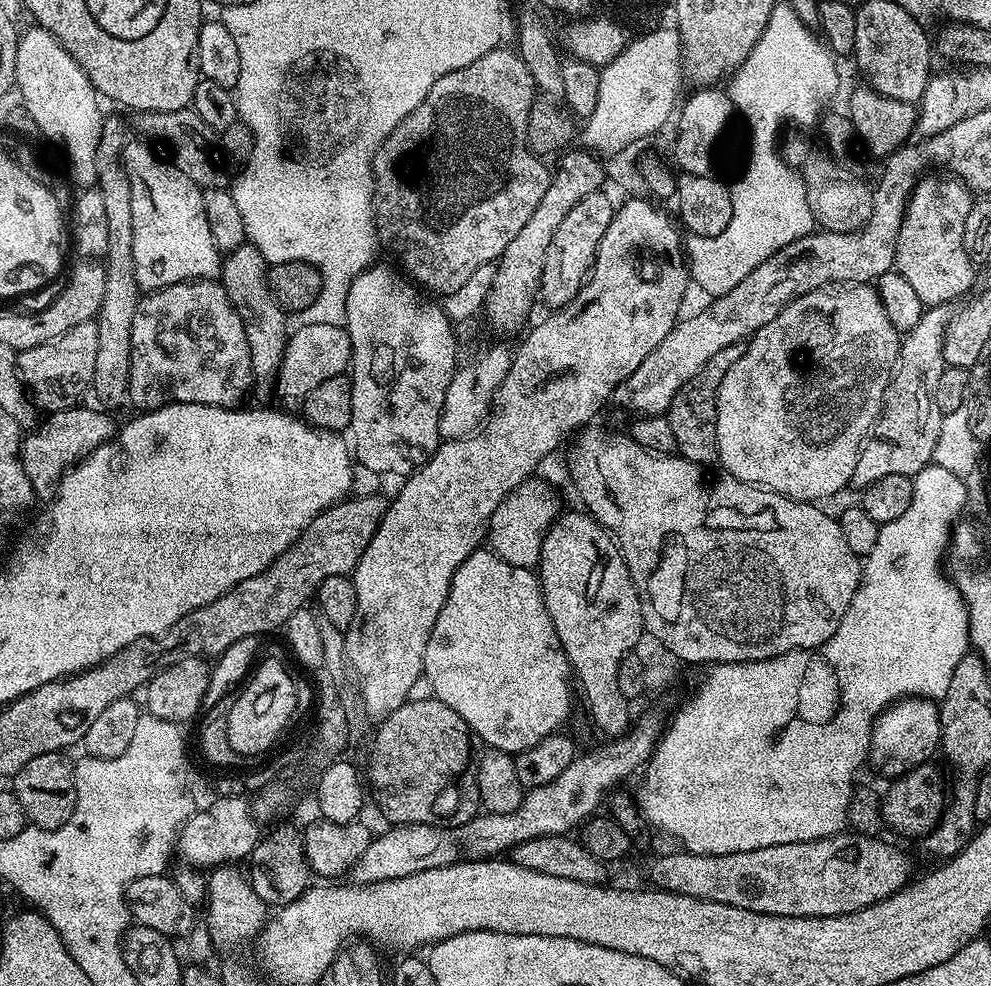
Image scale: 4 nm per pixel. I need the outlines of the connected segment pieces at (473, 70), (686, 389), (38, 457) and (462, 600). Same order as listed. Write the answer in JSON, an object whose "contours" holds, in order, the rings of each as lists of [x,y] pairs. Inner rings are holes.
{"contours":[[[[504,47],[438,78],[430,86],[430,94],[384,139],[372,163],[377,241],[383,247],[385,244],[400,259],[399,267],[429,293],[456,291],[478,266],[499,261],[546,194],[550,168],[528,143],[528,115],[538,98],[536,79],[520,53]]],[[[743,343],[731,344],[718,350],[718,354],[714,354],[714,358],[710,358],[710,362],[706,362],[706,366],[702,366],[702,370],[698,370],[698,374],[694,374],[694,378],[690,378],[690,382],[686,382],[686,386],[682,386],[674,394],[666,419],[674,430],[679,455],[685,460],[708,466],[717,459],[716,395],[718,386],[722,386],[722,378],[726,378],[726,370],[730,370],[730,366],[734,366],[734,362],[742,358],[744,350]]],[[[77,406],[63,408],[45,415],[45,420],[43,417],[36,427],[23,437],[20,446],[20,461],[33,493],[39,499],[41,496],[44,502],[51,501],[52,497],[56,495],[56,487],[60,485],[60,479],[72,465],[77,464],[98,446],[102,446],[107,440],[112,439],[114,424],[112,428],[112,420],[107,416],[109,413],[99,407],[96,408]]],[[[477,550],[472,552],[462,566],[454,574],[450,582],[450,590],[446,602],[442,606],[442,614],[438,614],[438,622],[434,622],[434,630],[430,630],[430,642],[426,642],[426,658],[424,659],[424,675],[430,678],[432,695],[439,699],[454,714],[458,714],[468,723],[468,731],[473,737],[485,740],[488,748],[497,748],[503,752],[525,752],[530,746],[542,742],[542,738],[559,733],[560,728],[568,720],[572,712],[572,688],[574,692],[572,669],[568,666],[568,659],[564,649],[560,647],[560,639],[554,630],[554,622],[550,622],[550,614],[546,610],[544,595],[540,589],[537,573],[531,568],[515,568],[501,556],[491,550]]]]}

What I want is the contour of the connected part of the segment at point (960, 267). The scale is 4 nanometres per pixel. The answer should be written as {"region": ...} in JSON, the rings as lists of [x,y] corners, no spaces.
{"region":[[[925,174],[916,181],[916,189],[908,199],[902,226],[898,230],[894,268],[902,274],[902,278],[906,278],[906,282],[910,282],[910,287],[918,293],[918,298],[922,298],[925,306],[951,305],[952,300],[959,301],[962,298],[959,296],[964,295],[972,286],[974,261],[966,254],[966,246],[962,242],[962,230],[966,230],[966,214],[970,214],[974,196],[964,181],[956,179],[951,174],[931,175]]]}

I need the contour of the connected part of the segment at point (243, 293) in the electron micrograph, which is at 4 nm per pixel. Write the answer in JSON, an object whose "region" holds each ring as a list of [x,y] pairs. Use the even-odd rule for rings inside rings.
{"region":[[[245,242],[238,250],[223,257],[218,283],[226,290],[228,301],[234,306],[238,318],[242,318],[242,330],[246,330],[246,346],[250,346],[250,366],[255,395],[268,402],[274,396],[274,381],[282,366],[290,335],[290,320],[268,285],[270,265],[253,244]]]}

